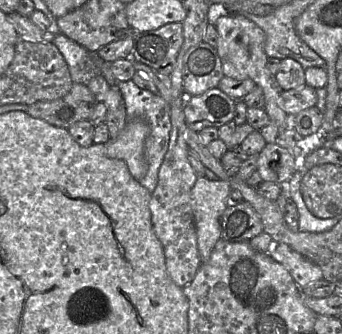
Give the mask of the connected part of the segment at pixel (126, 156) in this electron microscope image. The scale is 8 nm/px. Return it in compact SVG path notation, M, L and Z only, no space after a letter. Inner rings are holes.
M134 119L127 122L115 139L110 139L105 144L107 156L124 161L137 181L145 176L148 169L144 144L149 133L150 127L146 121Z

